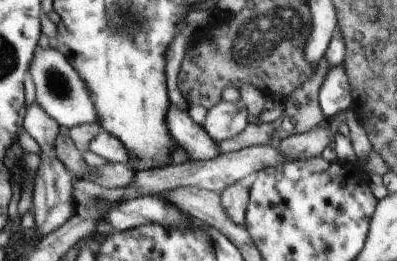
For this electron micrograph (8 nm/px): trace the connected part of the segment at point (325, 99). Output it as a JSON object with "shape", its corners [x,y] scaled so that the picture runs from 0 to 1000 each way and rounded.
{"shape":[[[864,241],[834,257],[821,276],[816,307],[806,322],[798,375],[806,418],[819,441],[819,464],[887,402],[884,326],[874,307]]]}

